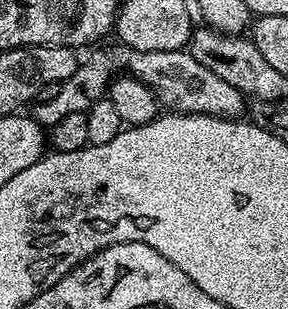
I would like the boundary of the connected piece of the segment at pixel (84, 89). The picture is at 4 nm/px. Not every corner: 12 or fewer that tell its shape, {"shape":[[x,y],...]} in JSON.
{"shape":[[96,47],[34,105],[50,130],[87,113],[120,74],[173,112],[244,115],[243,93],[190,50]]}

